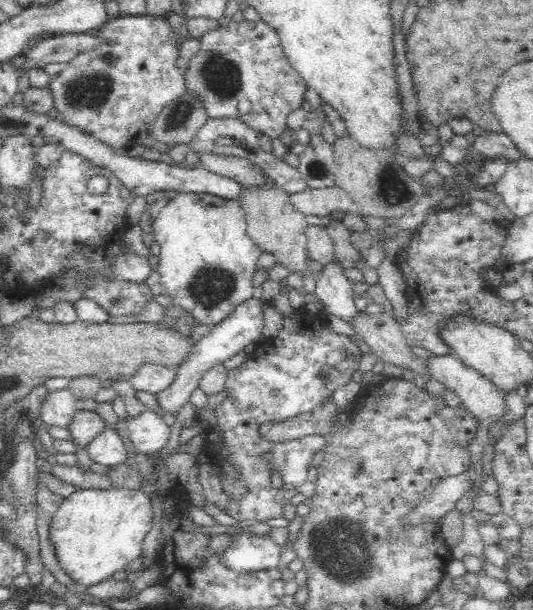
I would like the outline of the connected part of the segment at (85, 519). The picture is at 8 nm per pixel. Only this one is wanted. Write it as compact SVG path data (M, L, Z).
M114 487L79 489L65 497L50 522L48 536L61 570L77 584L88 587L109 580L119 570L125 571L125 566L141 554L143 539L151 530L154 514L151 494L143 490Z

